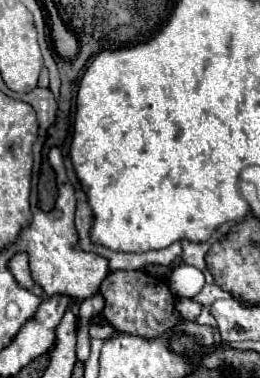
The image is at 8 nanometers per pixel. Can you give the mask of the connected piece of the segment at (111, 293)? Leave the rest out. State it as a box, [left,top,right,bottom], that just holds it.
[99,270,179,340]

